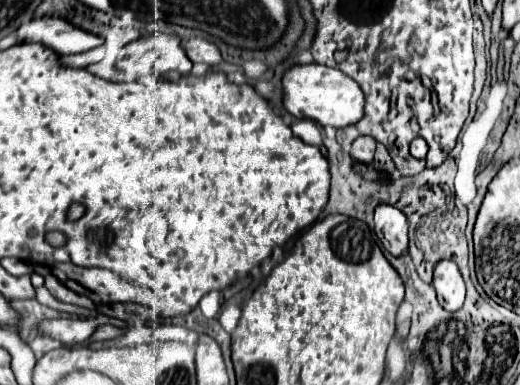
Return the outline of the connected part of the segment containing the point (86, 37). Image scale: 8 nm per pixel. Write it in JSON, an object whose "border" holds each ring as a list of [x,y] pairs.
{"border":[[[35,18],[23,24],[19,30],[19,42],[39,42],[57,54],[77,54],[87,52],[103,44],[103,38],[83,32],[61,18]]]}

